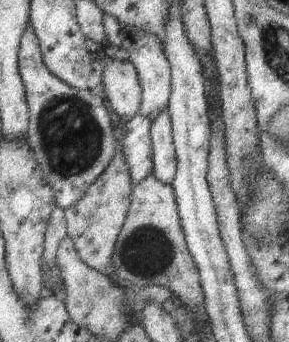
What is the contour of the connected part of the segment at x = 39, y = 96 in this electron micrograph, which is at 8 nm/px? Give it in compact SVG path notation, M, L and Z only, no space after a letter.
M28 24L22 38L19 69L31 110L28 144L36 154L44 178L55 190L58 205L64 209L72 208L114 160L120 142L118 136L114 136L110 114L102 96L78 90L48 70L32 24Z

